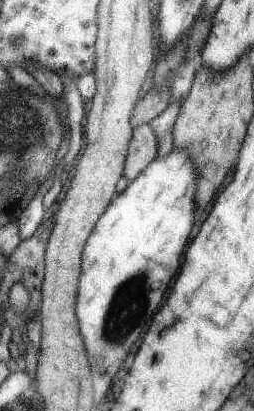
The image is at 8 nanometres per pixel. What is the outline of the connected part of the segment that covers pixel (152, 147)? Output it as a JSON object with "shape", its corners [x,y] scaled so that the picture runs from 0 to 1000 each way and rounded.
{"shape":[[[591,299],[547,311],[524,311],[524,333],[512,343],[508,375],[484,428],[504,445],[531,440],[543,426],[579,411],[626,367],[622,328]]]}

